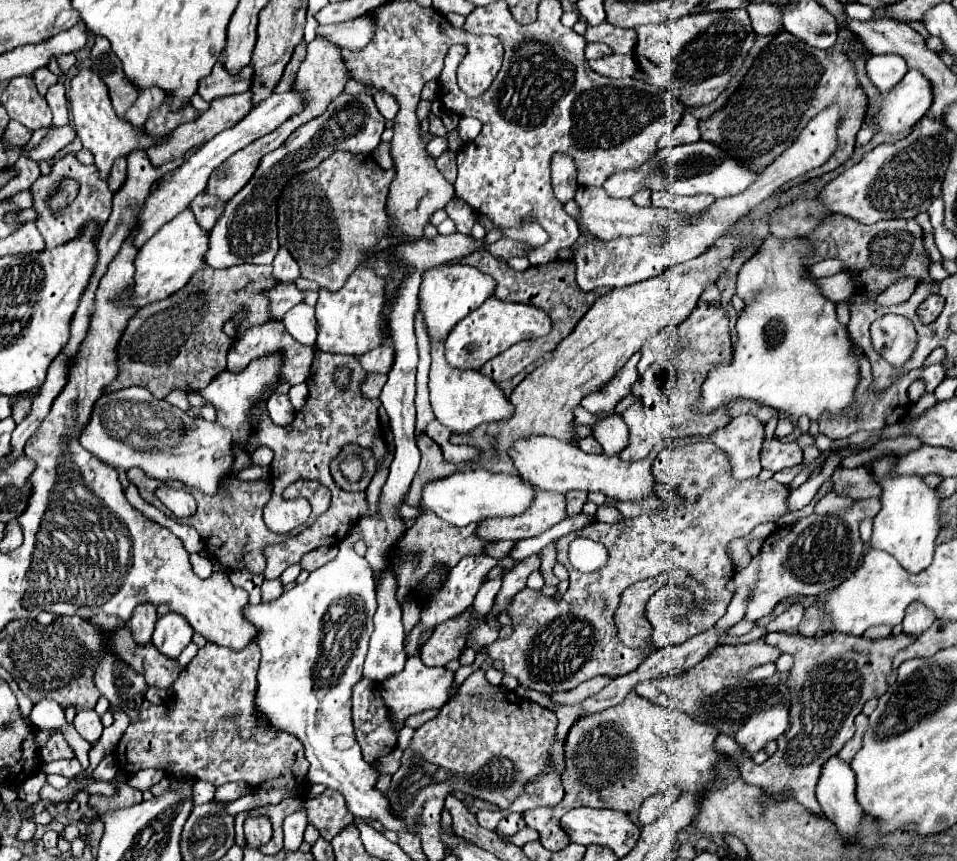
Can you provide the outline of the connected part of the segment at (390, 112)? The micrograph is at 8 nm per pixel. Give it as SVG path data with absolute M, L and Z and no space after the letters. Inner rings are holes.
M383 92L375 93L374 100L384 118L387 121L392 121L399 110L396 100L389 94L384 94Z

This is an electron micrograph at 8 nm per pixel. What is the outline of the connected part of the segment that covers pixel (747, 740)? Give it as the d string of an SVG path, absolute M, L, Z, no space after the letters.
M774 704L754 714L744 728L736 734L736 742L740 742L748 756L754 756L768 740L776 740L788 728L788 704Z

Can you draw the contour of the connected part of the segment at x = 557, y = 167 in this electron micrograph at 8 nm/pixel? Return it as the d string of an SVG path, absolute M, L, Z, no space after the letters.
M554 154L550 160L550 178L552 178L552 188L554 196L564 204L574 198L578 190L576 182L576 164L568 154Z

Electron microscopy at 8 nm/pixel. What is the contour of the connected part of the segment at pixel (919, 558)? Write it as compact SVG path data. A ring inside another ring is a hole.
M880 456L872 462L872 474L880 480L882 486L882 510L874 518L874 532L870 538L870 546L876 550L884 550L892 554L900 566L910 572L922 572L934 554L934 540L940 532L940 516L938 506L940 498L938 492L922 482L922 476L892 476L896 456Z

